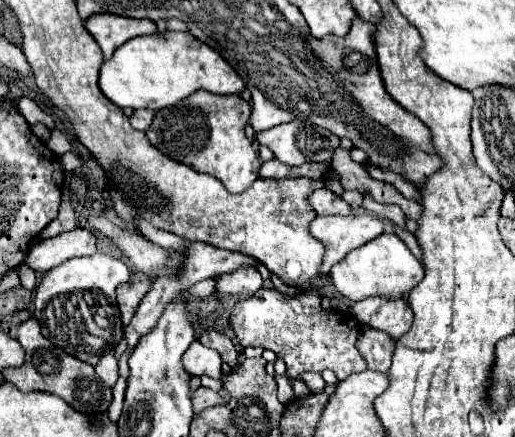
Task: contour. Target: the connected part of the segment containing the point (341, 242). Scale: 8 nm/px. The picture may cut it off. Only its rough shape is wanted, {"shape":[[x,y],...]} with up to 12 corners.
{"shape":[[368,213],[316,217],[310,233],[326,247],[317,285],[330,267],[382,235],[386,219]]}

